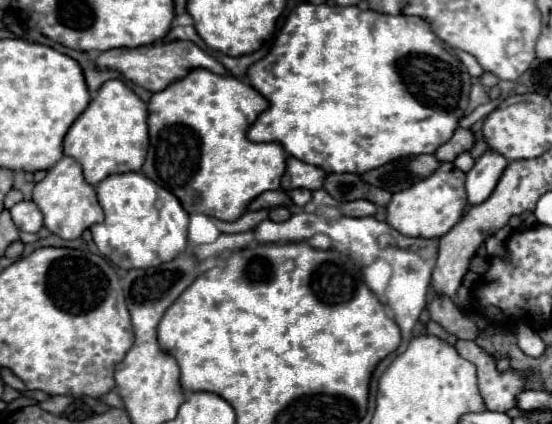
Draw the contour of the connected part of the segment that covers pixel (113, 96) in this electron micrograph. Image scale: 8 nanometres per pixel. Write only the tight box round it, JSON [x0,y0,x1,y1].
[65,79,147,185]

